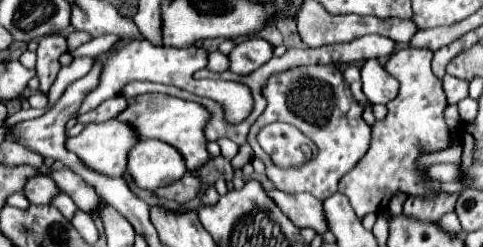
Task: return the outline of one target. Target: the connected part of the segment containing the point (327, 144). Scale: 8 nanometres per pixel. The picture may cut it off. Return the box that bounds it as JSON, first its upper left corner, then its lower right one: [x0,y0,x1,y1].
[247,66,371,200]

